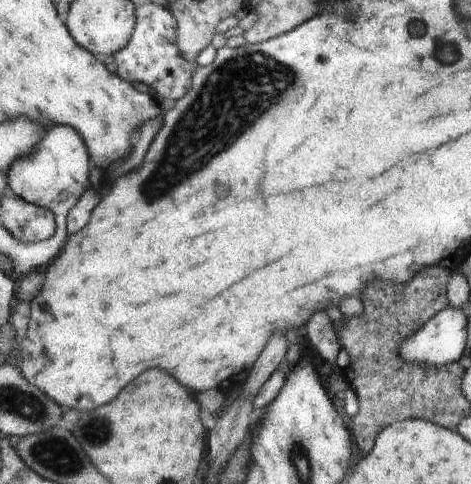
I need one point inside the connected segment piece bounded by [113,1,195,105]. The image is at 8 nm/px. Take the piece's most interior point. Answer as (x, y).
(153, 57)

